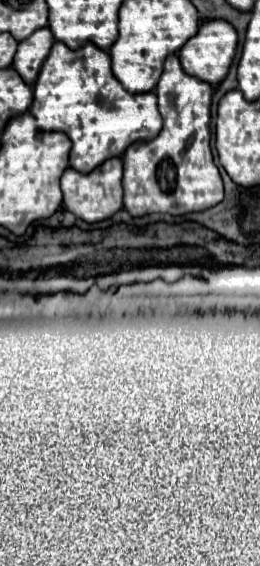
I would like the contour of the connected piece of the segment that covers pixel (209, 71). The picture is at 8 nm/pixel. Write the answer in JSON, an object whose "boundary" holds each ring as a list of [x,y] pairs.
{"boundary":[[[206,20],[206,22],[202,22],[198,34],[192,36],[182,46],[180,64],[186,74],[196,76],[208,84],[220,84],[228,74],[228,68],[236,54],[236,46],[238,46],[238,36],[236,36],[236,30],[232,28],[232,24],[228,24],[226,20]]]}

